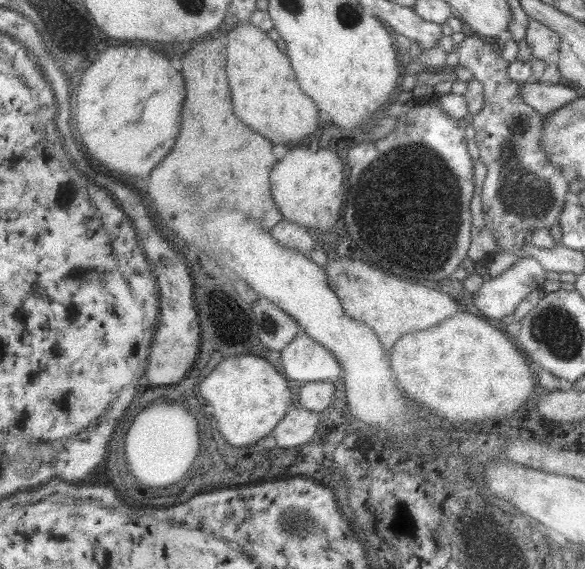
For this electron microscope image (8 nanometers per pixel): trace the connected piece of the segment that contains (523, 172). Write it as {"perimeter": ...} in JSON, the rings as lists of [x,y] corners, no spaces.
{"perimeter":[[[478,35],[466,36],[453,51],[459,55],[458,67],[469,69],[483,89],[484,107],[468,122],[476,131],[479,160],[487,168],[481,192],[486,227],[497,237],[496,252],[514,252],[520,256],[528,230],[550,229],[558,224],[569,182],[548,160],[540,144],[544,116],[522,100],[522,84],[508,77],[509,63],[494,51],[492,41]]]}

